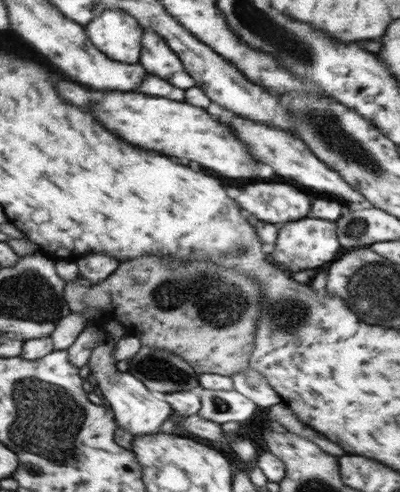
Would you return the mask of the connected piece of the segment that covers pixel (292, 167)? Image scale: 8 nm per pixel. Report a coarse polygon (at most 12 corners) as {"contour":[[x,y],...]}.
{"contour":[[233,115],[257,161],[303,187],[366,205],[304,141]]}

